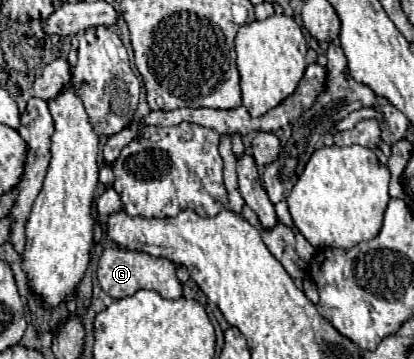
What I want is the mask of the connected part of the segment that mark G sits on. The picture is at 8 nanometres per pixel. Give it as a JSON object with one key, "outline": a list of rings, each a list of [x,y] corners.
{"outline":[[[106,248],[100,257],[98,264],[98,282],[106,294],[112,298],[124,298],[132,296],[138,290],[154,290],[164,298],[180,298],[182,296],[182,284],[176,278],[176,266],[162,258],[152,258],[142,252],[130,252],[122,248]]]}

